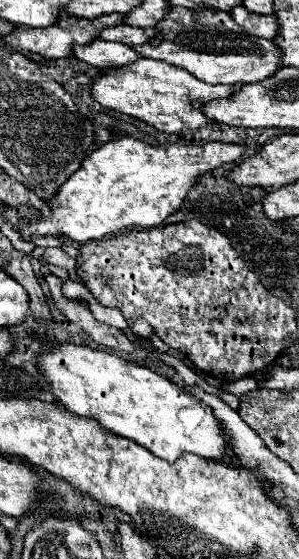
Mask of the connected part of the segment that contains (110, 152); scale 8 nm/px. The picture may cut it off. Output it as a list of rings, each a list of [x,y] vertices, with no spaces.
[[[131,136],[111,140],[91,152],[81,168],[59,188],[57,196],[49,202],[53,216],[21,224],[21,236],[29,240],[33,234],[65,234],[75,242],[89,242],[121,234],[131,226],[159,226],[181,208],[189,188],[193,188],[205,172],[237,162],[245,150],[247,144],[209,142],[203,146],[151,146]]]

